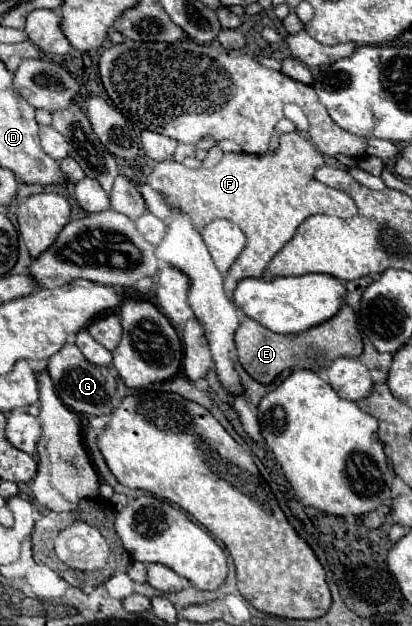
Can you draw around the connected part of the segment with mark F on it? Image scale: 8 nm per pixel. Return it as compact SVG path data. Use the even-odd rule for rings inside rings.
M286 132L286 134L280 134L276 152L224 154L222 160L214 168L198 168L198 170L188 170L180 162L164 160L164 162L158 162L154 166L154 170L150 172L146 182L156 192L160 192L164 196L164 200L172 208L178 208L178 210L186 212L192 218L192 224L194 224L194 228L198 232L202 232L208 226L208 222L212 222L216 218L234 220L242 228L242 232L248 238L246 248L244 248L242 256L234 262L234 266L228 270L226 280L224 280L226 296L232 300L232 294L234 294L234 288L238 286L238 282L242 278L262 278L262 272L268 266L268 262L294 236L296 228L308 216L312 216L312 214L330 214L330 216L338 216L338 218L350 218L350 216L356 214L356 204L344 190L326 186L326 184L322 184L322 182L318 182L314 178L316 170L322 164L324 164L324 156L318 152L318 148L314 148L314 144L306 136L302 136L300 132Z

